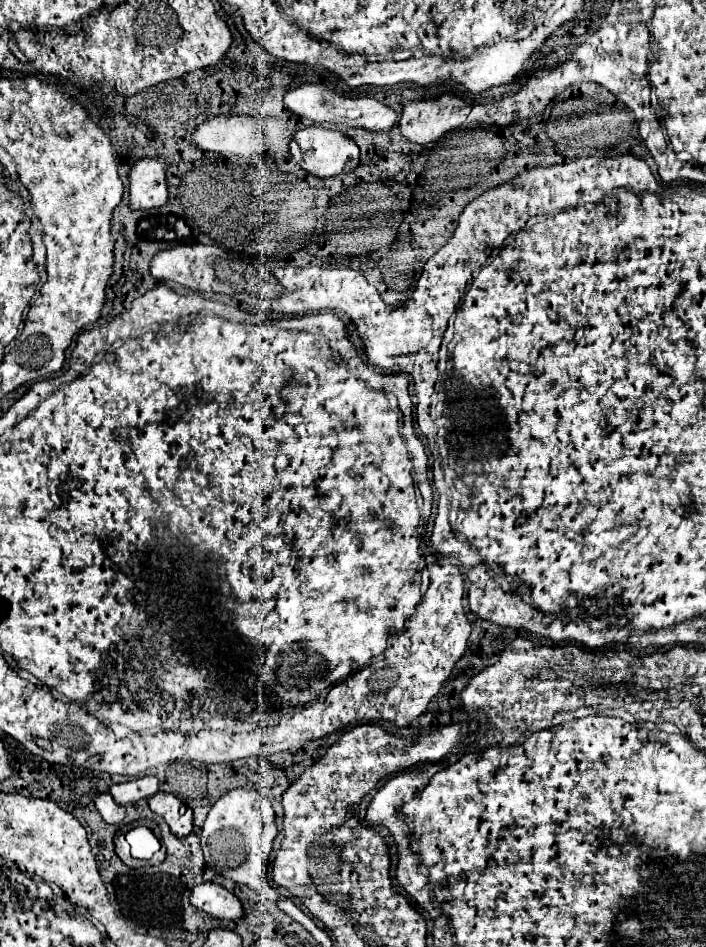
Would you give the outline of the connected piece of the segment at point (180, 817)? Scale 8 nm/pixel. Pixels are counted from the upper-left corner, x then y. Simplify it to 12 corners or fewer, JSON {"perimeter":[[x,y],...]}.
{"perimeter":[[158,791],[148,799],[176,837],[192,833],[192,809]]}

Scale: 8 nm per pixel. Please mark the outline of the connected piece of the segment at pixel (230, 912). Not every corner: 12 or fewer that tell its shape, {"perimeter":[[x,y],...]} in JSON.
{"perimeter":[[216,883],[192,889],[190,903],[218,919],[236,921],[242,905]]}

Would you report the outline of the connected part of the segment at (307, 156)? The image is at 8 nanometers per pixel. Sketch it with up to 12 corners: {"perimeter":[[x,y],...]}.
{"perimeter":[[306,127],[290,155],[316,177],[358,167],[360,149],[346,133]]}

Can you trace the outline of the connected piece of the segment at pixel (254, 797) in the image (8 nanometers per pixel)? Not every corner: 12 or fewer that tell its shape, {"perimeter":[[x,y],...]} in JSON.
{"perimeter":[[252,787],[212,805],[206,865],[262,893],[278,827]]}

